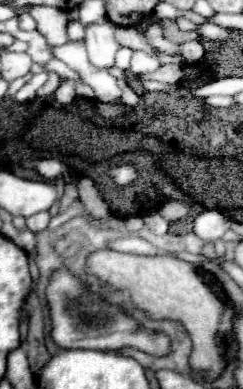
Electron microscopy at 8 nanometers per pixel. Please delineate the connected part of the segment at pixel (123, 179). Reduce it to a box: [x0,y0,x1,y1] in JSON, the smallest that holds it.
[110,165,138,185]

